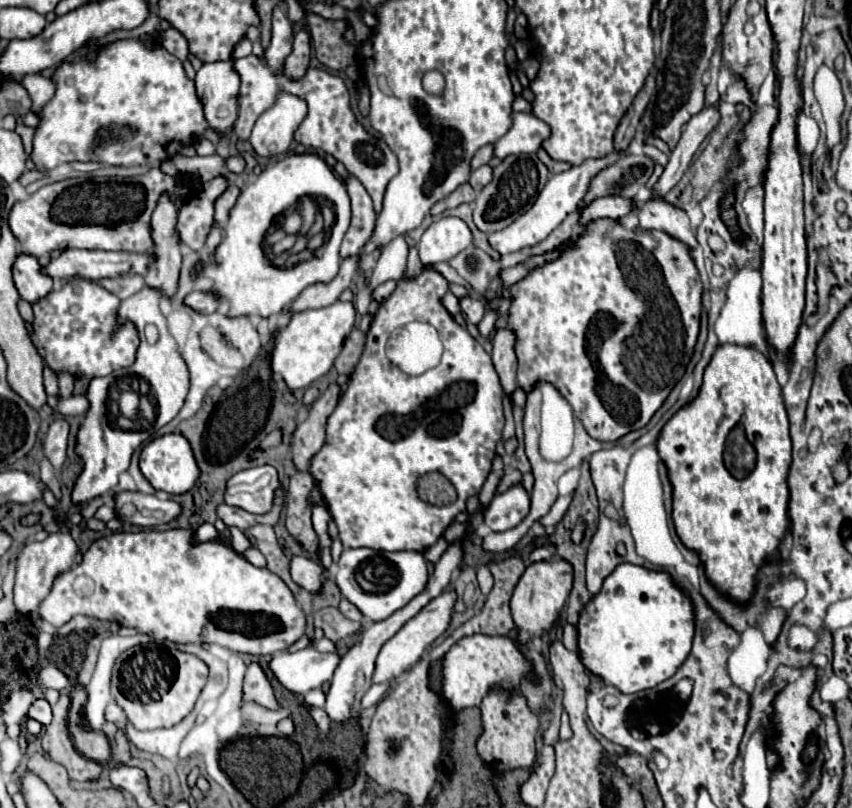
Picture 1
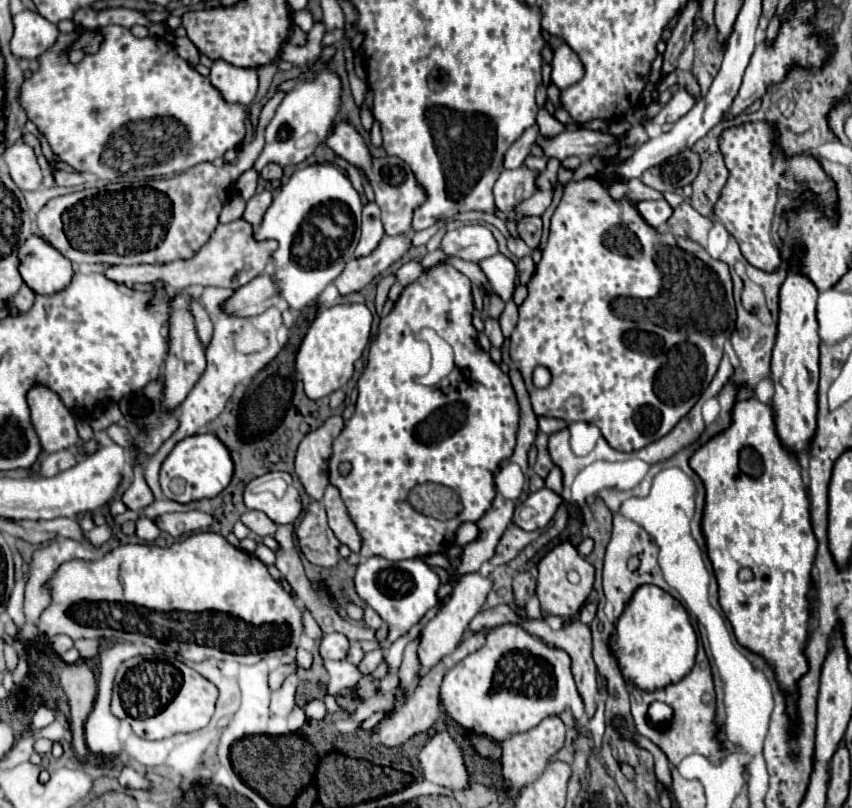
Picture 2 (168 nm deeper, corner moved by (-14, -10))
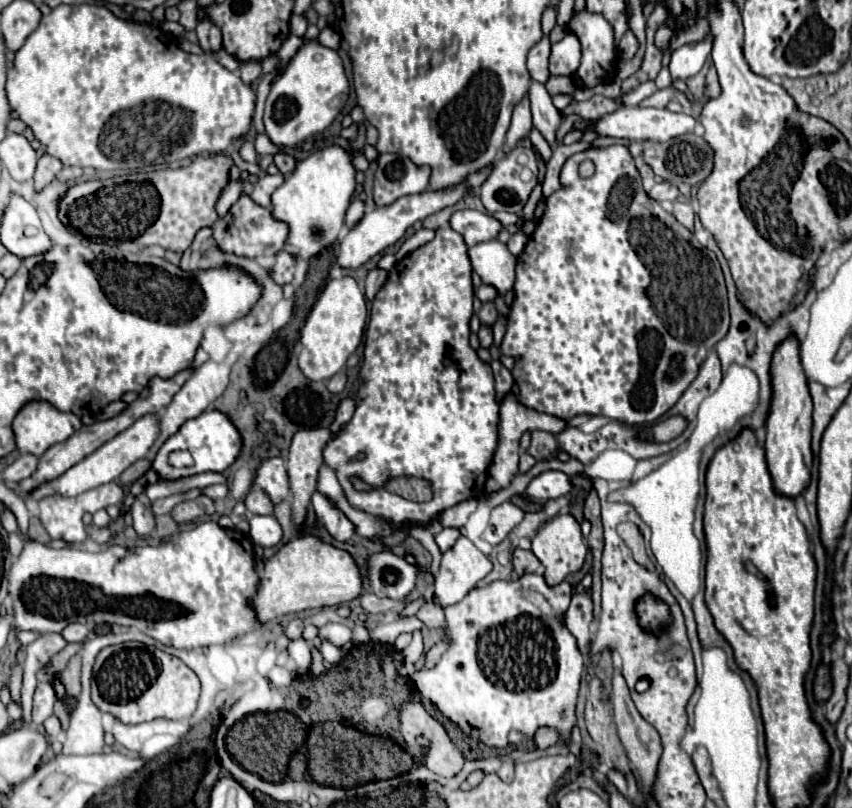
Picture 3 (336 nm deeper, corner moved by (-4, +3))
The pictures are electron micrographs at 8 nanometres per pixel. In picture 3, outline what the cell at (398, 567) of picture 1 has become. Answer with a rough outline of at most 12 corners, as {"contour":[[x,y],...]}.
{"contour":[[391,551],[371,553],[367,573],[377,597],[405,599],[417,567]]}

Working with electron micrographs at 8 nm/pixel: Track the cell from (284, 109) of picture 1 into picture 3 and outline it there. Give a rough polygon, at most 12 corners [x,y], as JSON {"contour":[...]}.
{"contour":[[303,41],[265,101],[265,135],[295,147],[349,97],[341,57]]}

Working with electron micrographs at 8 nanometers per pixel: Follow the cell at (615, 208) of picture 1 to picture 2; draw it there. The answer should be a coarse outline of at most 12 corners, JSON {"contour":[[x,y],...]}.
{"contour":[[665,198],[639,202],[639,214],[651,224],[665,224],[673,208]]}

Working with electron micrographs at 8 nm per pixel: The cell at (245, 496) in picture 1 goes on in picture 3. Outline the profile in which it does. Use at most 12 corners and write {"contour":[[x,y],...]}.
{"contour":[[271,457],[255,471],[253,487],[273,505],[291,492],[284,460]]}

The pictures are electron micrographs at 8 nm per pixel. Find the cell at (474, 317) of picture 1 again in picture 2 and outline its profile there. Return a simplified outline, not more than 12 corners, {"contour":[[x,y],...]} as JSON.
{"contour":[[485,320],[485,334],[501,348],[503,334],[497,320]]}

